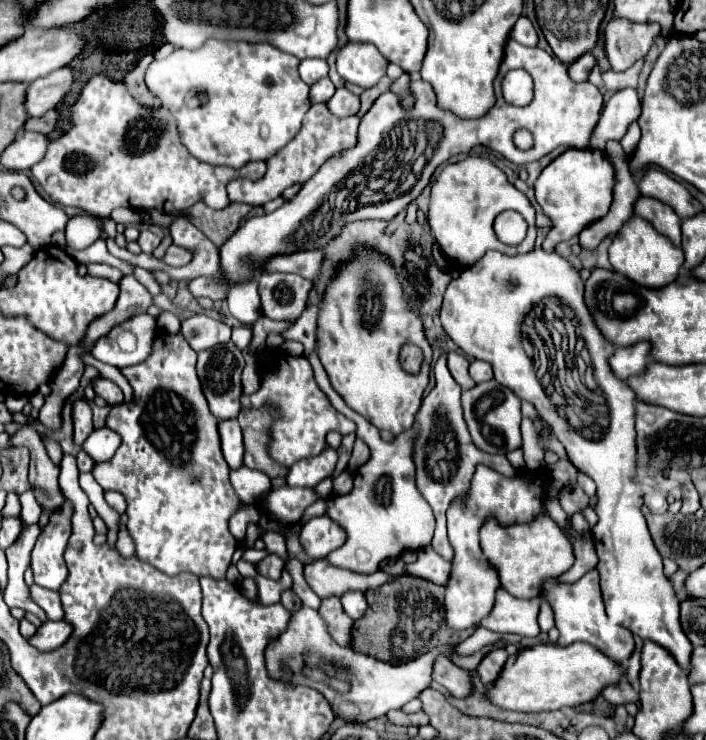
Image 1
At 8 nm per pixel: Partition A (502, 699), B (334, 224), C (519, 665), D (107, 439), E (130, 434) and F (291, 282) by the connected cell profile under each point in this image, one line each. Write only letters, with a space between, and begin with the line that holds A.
A C
B
D
E
F

